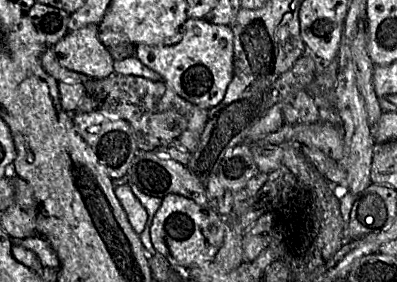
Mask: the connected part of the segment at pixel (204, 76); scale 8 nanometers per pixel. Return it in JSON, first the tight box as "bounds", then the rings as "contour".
{"bounds":[137,18,234,109],"contour":[[[187,18],[182,39],[173,45],[137,44],[138,60],[161,75],[162,80],[180,97],[204,109],[211,109],[224,98],[233,78],[234,36],[228,25],[218,25],[205,18]]]}

